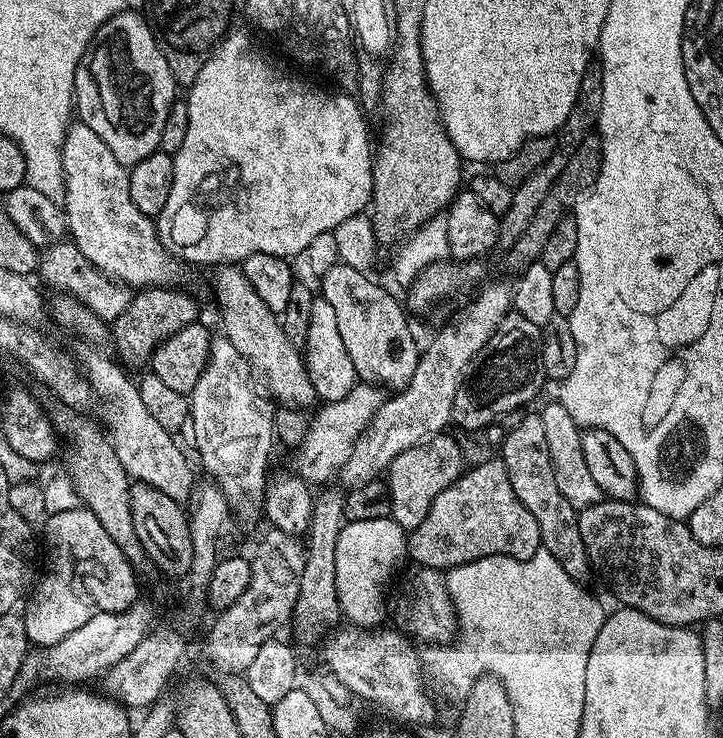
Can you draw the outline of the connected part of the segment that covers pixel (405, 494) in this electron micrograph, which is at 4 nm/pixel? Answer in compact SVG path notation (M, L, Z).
M441 434L431 436L429 440L423 440L418 446L410 450L402 450L398 458L388 467L386 473L386 487L390 498L390 519L398 522L405 530L411 530L426 518L426 510L459 477L466 471L466 461L460 441L455 435Z

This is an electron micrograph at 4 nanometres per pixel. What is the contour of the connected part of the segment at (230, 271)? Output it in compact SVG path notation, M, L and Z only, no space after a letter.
M219 265L213 272L212 286L216 304L220 307L220 320L224 323L223 336L234 345L238 354L242 354L242 358L246 358L246 362L250 362L252 371L262 381L273 401L301 410L311 409L318 400L312 379L308 377L301 349L286 338L279 315L272 312L266 302L262 302L239 265Z

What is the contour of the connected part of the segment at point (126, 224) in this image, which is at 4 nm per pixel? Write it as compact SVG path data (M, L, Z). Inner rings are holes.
M82 122L68 125L62 146L62 170L62 207L67 235L98 270L133 290L181 283L179 280L186 271L184 261L171 256L166 246L162 246L153 217L142 214L142 210L134 206L130 198L128 168L110 154L110 146L106 146L90 126Z

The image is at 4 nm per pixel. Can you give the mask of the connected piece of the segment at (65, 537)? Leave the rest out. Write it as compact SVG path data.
M81 506L74 510L53 512L45 519L42 531L44 531L44 540L48 543L48 569L45 570L40 585L38 585L39 580L35 585L36 593L33 594L28 609L23 609L22 612L26 622L29 645L53 644L66 634L70 634L70 630L78 630L78 626L90 622L90 618L94 618L94 614L121 612L136 603L138 573L128 563L126 554L122 554L122 550L118 550L118 546L114 546L114 538L110 538L110 534L106 534L106 530L102 530L102 522L98 522L98 518L94 518L90 509Z

